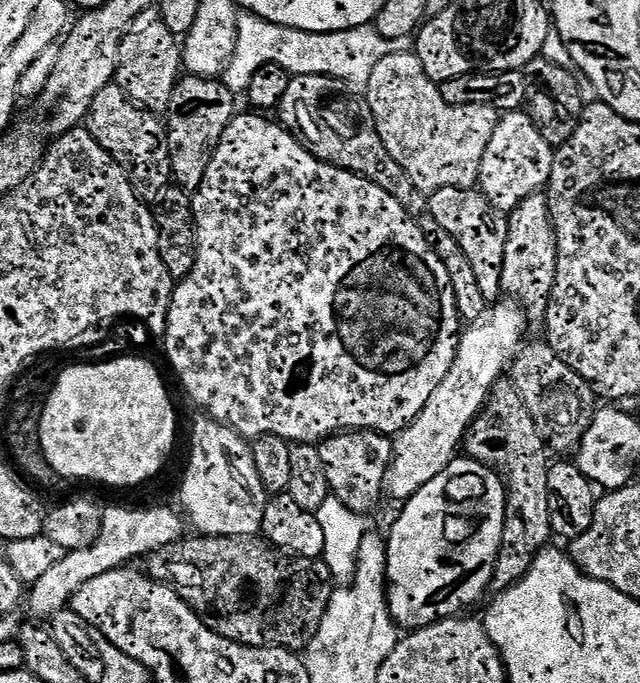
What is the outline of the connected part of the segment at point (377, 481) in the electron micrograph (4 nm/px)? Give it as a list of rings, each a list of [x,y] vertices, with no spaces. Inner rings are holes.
[[[367,430],[333,433],[317,445],[317,450],[333,495],[351,511],[365,514],[383,497],[383,476],[392,457],[392,445],[381,433]]]

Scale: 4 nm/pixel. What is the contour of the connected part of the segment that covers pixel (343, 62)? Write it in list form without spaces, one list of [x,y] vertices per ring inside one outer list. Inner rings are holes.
[[[242,10],[235,15],[233,27],[233,52],[220,80],[234,94],[243,93],[252,74],[266,63],[282,68],[290,76],[325,76],[338,82],[362,84],[367,81],[368,73],[377,61],[389,52],[399,52],[402,48],[401,41],[382,38],[371,23],[348,31],[306,32],[282,27]]]

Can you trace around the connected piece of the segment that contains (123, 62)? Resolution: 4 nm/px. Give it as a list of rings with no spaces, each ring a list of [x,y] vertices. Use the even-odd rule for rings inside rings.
[[[154,10],[140,13],[129,24],[116,48],[114,82],[134,104],[144,108],[162,108],[167,102],[182,70],[182,50],[176,42],[176,36]]]

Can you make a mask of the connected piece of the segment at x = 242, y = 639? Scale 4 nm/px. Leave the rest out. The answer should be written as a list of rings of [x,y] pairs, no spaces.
[[[192,534],[181,538],[176,543],[162,546],[146,557],[147,575],[160,584],[173,588],[192,611],[199,614],[202,622],[214,634],[230,638],[239,644],[254,647],[282,647],[291,650],[303,649],[312,633],[324,616],[325,573],[315,559],[289,554],[278,547],[273,547],[268,540],[255,536],[220,537]]]

